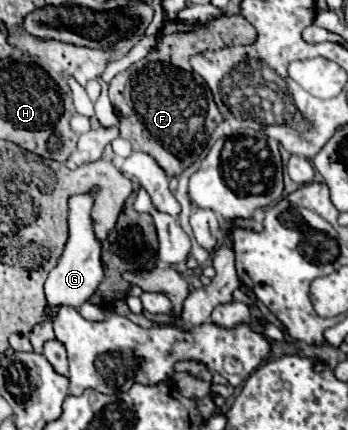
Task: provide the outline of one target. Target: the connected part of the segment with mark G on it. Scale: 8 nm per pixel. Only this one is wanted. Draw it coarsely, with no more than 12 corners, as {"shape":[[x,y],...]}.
{"shape":[[93,195],[69,199],[69,241],[45,281],[49,307],[81,307],[103,281]]}

